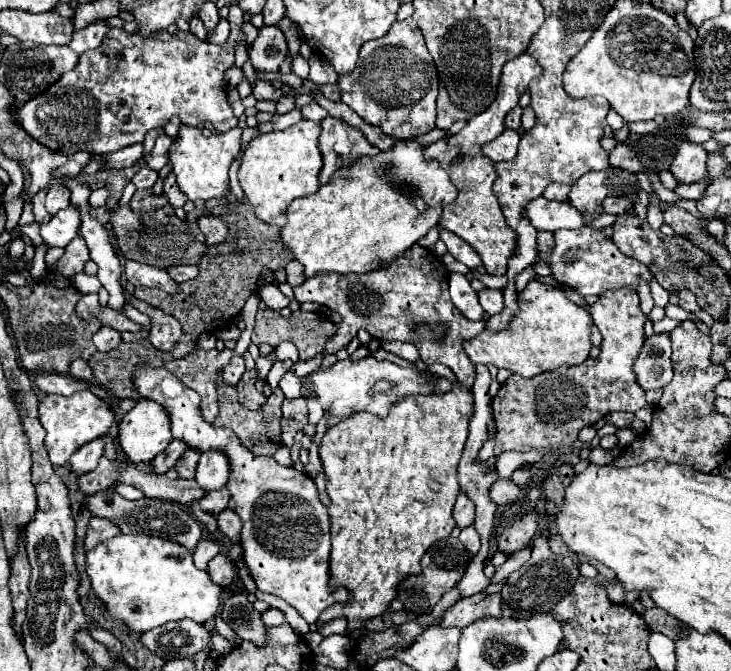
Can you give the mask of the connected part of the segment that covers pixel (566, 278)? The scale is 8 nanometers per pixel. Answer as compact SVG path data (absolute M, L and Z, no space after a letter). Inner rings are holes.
M580 227L580 229L560 229L554 233L556 247L548 257L552 277L558 283L574 287L582 295L602 295L608 289L634 289L638 291L638 283L652 281L652 271L630 257L624 257L620 249L614 245L610 237L604 235L602 229L594 227Z

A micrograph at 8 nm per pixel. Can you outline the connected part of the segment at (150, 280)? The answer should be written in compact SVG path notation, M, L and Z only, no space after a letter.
M128 261L124 273L126 273L128 283L132 283L136 287L140 287L140 285L142 287L158 287L158 289L172 293L172 295L180 293L180 285L164 269L142 265L142 263L136 263L136 261Z

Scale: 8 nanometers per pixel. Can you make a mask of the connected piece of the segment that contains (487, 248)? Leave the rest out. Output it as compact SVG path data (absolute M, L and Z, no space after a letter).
M522 53L518 61L510 61L508 65L504 65L496 101L484 113L472 117L462 131L458 131L456 135L450 135L448 139L440 139L428 145L424 153L426 157L440 161L442 169L450 175L452 183L458 189L456 205L444 205L440 227L446 227L448 231L456 233L472 249L476 249L488 275L506 275L508 259L516 253L516 247L518 247L516 243L518 235L506 225L504 215L498 207L496 195L492 193L492 183L496 181L496 169L494 169L494 163L488 157L484 157L482 145L490 143L504 131L506 113L518 105L518 97L526 91L528 83L536 79L538 75L540 75L540 65L536 65L536 61L528 57L528 53Z

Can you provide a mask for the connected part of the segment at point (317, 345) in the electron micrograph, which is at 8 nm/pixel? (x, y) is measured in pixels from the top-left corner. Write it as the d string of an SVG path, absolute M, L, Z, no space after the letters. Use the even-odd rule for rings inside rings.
M266 309L266 311L258 311L256 313L256 325L252 331L252 343L260 345L260 343L268 343L272 347L276 347L280 341L292 341L298 351L300 351L300 361L306 361L310 357L316 357L324 351L328 337L332 337L336 333L336 325L326 319L320 313L310 313L310 311L294 311L288 319L284 319L278 311Z

